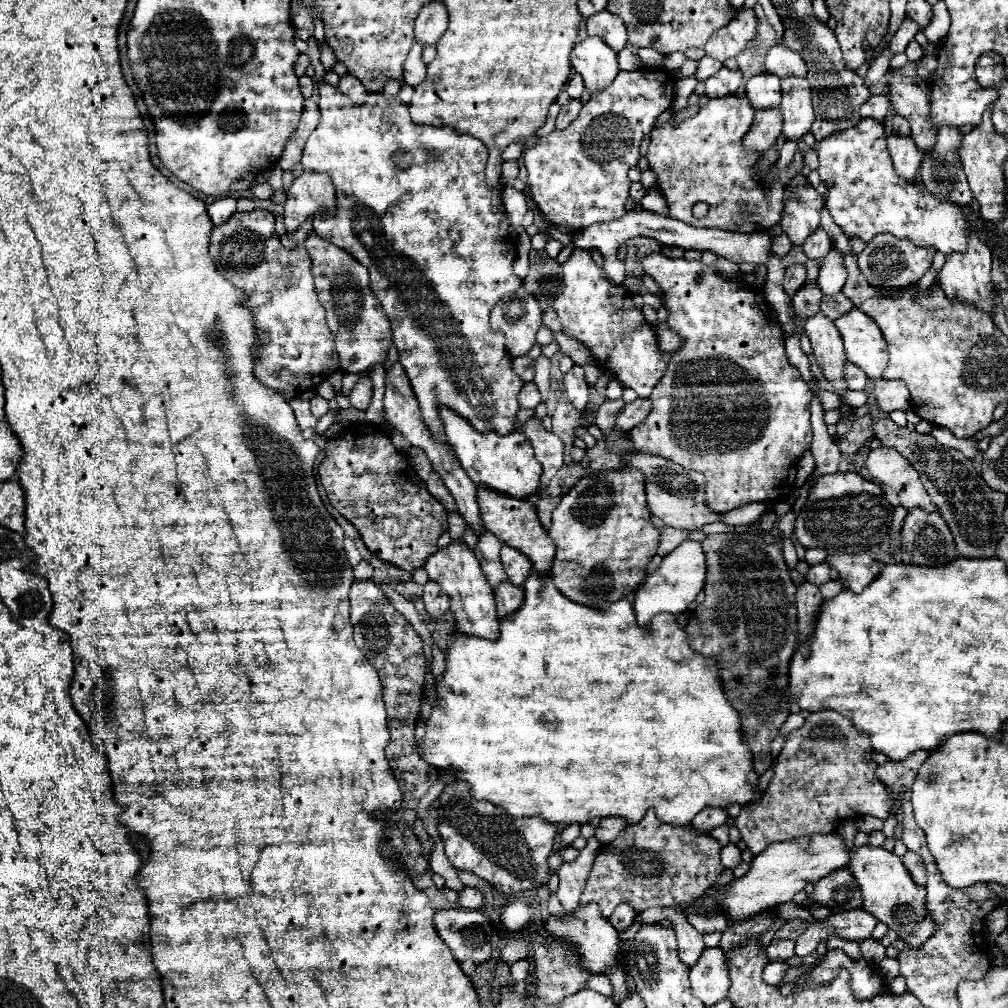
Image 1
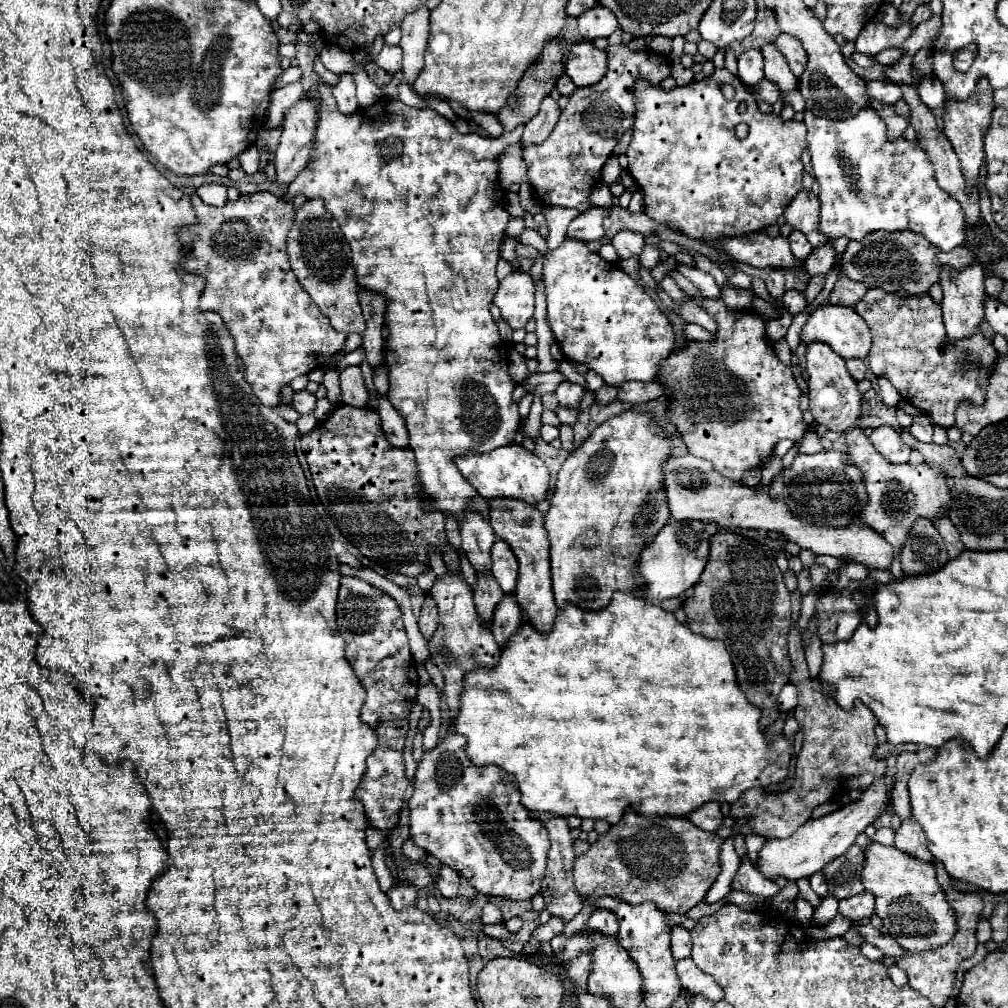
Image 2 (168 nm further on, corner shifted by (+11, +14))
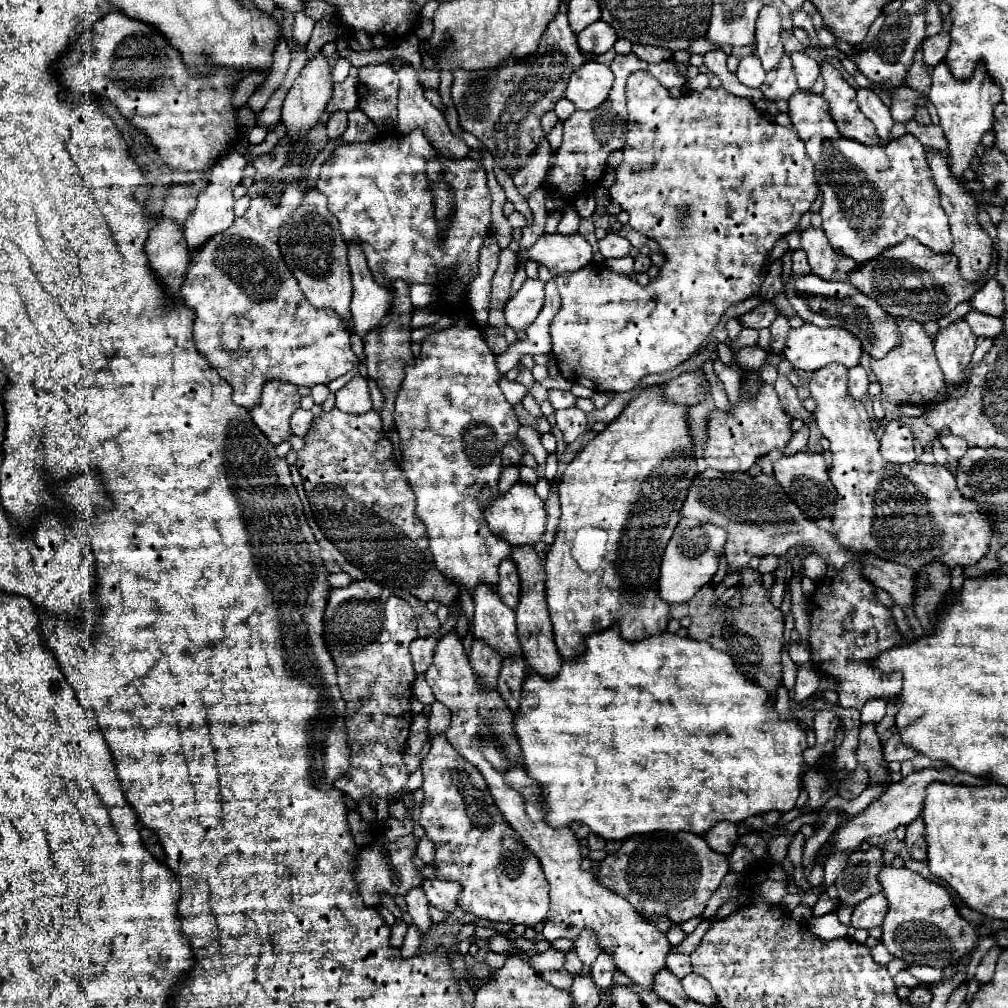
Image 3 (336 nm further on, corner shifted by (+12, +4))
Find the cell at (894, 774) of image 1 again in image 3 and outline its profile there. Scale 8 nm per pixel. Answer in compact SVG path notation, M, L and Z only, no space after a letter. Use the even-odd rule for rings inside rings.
M895 735L885 743L885 747L883 747L883 757L885 757L885 761L887 763L891 763L891 761L899 761L899 763L903 763L903 761L907 761L907 759L913 759L917 753L915 751L907 751L907 747L903 747L901 743L899 743L899 739L895 739Z

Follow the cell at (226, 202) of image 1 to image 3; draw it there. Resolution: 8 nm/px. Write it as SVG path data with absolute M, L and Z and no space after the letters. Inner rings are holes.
M237 149L233 155L227 155L227 159L223 159L223 163L217 163L211 169L211 177L209 177L209 187L199 193L197 199L197 207L191 213L191 217L185 223L185 239L187 239L187 249L195 251L195 247L201 247L207 239L211 239L211 235L225 231L227 227L231 227L235 215L233 215L233 189L239 185L239 181L243 178L244 168L247 161Z

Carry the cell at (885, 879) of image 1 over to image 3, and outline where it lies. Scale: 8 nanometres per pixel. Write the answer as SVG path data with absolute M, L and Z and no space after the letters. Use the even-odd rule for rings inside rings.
M885 865L879 871L879 885L889 901L889 911L883 919L883 945L891 955L907 963L947 967L975 949L975 929L957 913L949 891L937 883L921 877L907 867Z

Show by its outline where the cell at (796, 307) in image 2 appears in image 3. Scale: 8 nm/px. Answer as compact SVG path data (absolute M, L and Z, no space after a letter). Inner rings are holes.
M779 315L773 323L771 323L771 335L773 335L773 343L771 343L771 351L777 353L785 347L785 339L789 335L789 317L787 315Z

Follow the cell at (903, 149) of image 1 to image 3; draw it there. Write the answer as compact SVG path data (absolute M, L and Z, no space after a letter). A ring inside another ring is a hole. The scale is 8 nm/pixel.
M857 89L857 103L859 103L859 109L875 123L883 143L889 143L889 133L891 133L891 127L895 125L889 107L879 99L879 95L873 89Z

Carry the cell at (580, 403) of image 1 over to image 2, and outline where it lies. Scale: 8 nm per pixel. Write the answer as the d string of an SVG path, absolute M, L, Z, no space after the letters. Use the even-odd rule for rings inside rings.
M564 381L564 383L556 389L556 397L558 397L560 407L578 411L580 401L582 401L582 397L584 397L584 389L582 389L580 385L572 385L572 383Z

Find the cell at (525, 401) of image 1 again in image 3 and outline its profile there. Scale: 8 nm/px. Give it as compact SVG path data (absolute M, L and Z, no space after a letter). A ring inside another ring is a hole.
M551 389L549 393L549 403L553 405L553 409L567 409L571 405L575 405L575 397L571 391L561 391L561 389Z

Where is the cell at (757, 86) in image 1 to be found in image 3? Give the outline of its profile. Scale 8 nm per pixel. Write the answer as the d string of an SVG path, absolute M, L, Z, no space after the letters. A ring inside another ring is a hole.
M747 55L739 61L739 69L737 69L737 77L743 85L747 87L761 87L763 79L765 79L765 71L759 63L759 57L757 55Z

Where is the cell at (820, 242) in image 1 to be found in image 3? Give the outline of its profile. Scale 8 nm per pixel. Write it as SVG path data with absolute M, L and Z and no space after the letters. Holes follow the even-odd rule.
M797 249L797 251L793 251L793 257L791 257L791 263L793 263L793 273L795 275L801 275L801 273L809 273L811 269L809 269L809 263L807 263L807 255L805 255L805 251L803 249Z

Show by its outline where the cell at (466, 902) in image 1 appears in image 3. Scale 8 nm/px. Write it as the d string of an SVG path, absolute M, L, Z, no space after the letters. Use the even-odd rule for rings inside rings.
M431 879L431 881L423 881L423 889L425 889L427 899L433 907L447 911L447 913L455 911L457 897L461 893L459 883L445 881L445 879Z

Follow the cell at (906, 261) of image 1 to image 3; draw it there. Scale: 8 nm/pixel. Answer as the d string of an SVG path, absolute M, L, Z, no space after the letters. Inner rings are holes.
M907 237L903 243L879 253L875 259L857 265L847 273L847 281L875 299L885 311L891 311L891 315L907 315L921 323L927 323L931 319L941 319L955 305L971 299L985 283L985 279L973 283L963 279L959 265L955 265L955 257L939 255L937 263L933 257L935 255L929 247L919 243L915 237Z

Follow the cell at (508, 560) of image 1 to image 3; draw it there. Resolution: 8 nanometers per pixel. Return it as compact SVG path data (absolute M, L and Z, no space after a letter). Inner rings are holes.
M503 559L499 565L497 593L505 605L509 605L511 609L517 607L517 603L519 603L519 575L517 575L517 567L511 559Z

